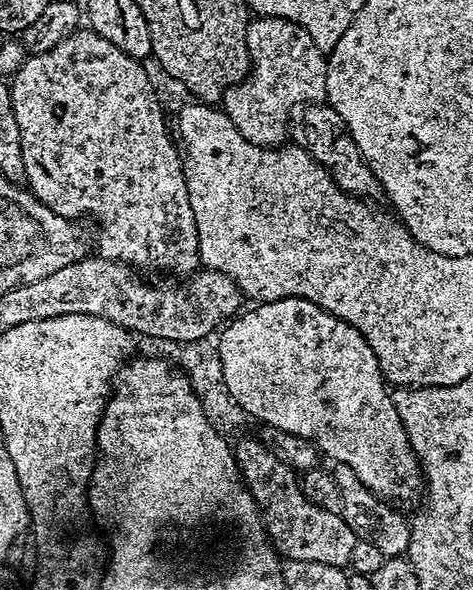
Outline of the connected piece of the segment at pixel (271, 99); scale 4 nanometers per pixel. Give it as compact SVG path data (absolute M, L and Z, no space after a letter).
M252 17L247 23L247 43L251 70L246 78L242 78L236 86L230 86L224 92L221 109L229 116L229 120L233 120L237 132L241 132L245 140L268 148L284 145L293 111L304 104L319 104L326 99L328 55L321 48L317 48L317 44L313 44L313 36L309 36L305 28L284 18Z

